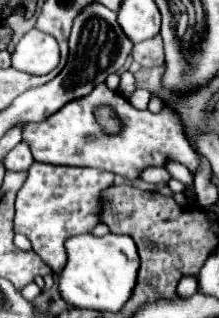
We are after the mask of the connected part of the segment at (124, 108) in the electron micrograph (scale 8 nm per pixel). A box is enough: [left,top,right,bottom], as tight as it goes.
[22,84,198,180]

